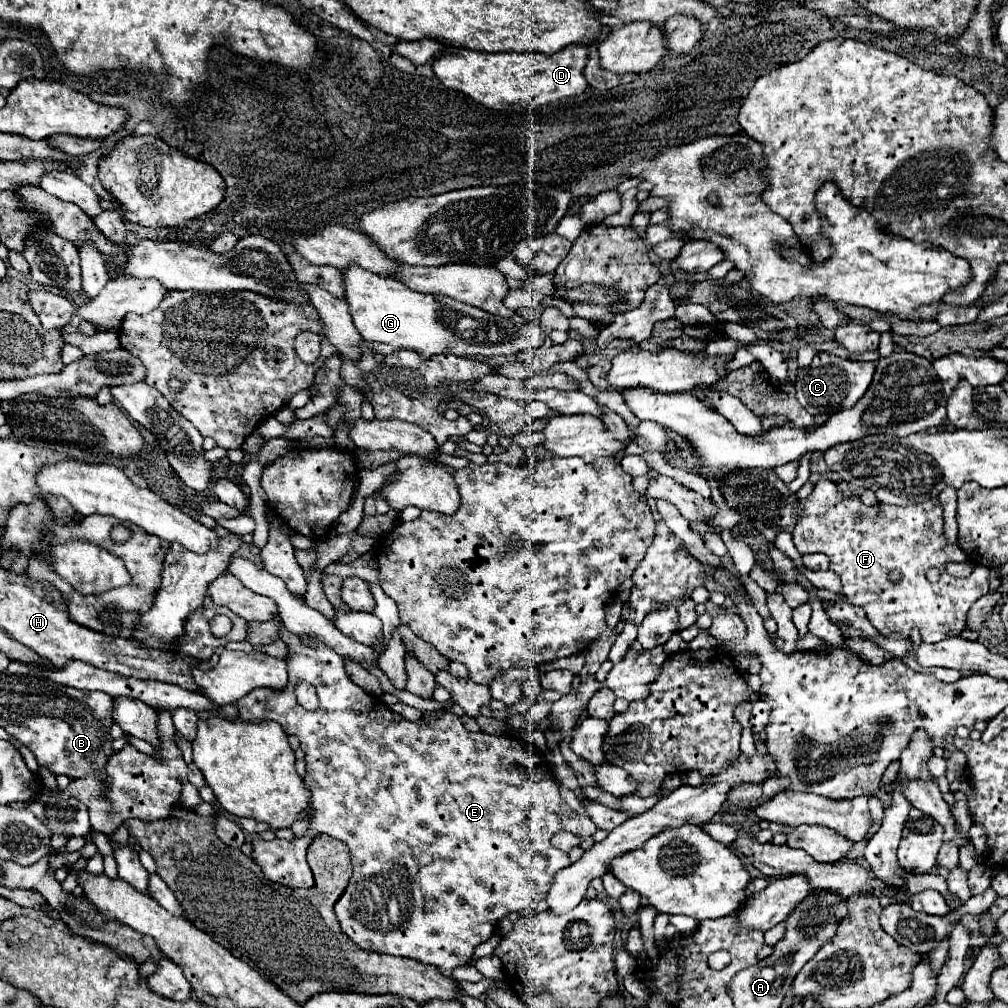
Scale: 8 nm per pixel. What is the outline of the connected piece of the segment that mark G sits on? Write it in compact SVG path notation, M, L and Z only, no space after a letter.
M350 265L350 269L344 271L344 285L352 321L368 349L374 353L388 355L400 349L410 349L424 357L438 353L452 353L458 357L496 357L514 355L524 349L540 349L546 341L546 333L538 321L516 325L512 319L494 317L474 305L454 301L446 295L414 291L394 277L380 277L360 265Z

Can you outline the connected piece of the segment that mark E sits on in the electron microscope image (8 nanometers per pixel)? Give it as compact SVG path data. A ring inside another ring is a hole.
M286 627L278 629L278 637L286 643L288 647L288 685L282 693L274 693L272 689L254 689L250 691L246 697L242 697L236 705L240 711L240 719L242 721L276 721L282 725L282 729L288 735L296 735L300 739L300 749L306 753L306 775L304 775L304 783L310 789L312 795L312 807L314 807L314 815L310 819L310 827L308 833L300 839L284 841L284 839L274 839L274 841L264 841L258 839L252 843L254 853L252 859L262 867L264 875L272 881L278 881L282 885L290 885L290 887L312 887L314 879L312 879L312 871L306 863L306 851L312 845L312 839L326 833L342 843L348 845L350 849L350 859L352 859L352 877L348 881L346 891L340 895L340 899L334 905L334 913L340 921L340 927L344 931L344 935L356 943L360 949L366 951L376 951L376 953L386 953L386 955L398 955L398 957L408 957L426 965L434 965L440 969L440 973L444 977L452 977L454 967L458 965L466 965L472 961L474 949L484 943L486 939L492 937L496 923L512 913L512 911L534 911L536 905L546 899L550 885L554 881L554 875L570 865L570 859L564 851L552 847L550 839L562 829L560 827L560 819L570 813L572 809L568 807L568 803L562 799L556 777L552 775L552 769L548 765L548 761L538 755L536 751L528 749L528 745L524 745L522 741L518 741L516 737L506 737L506 735L490 735L490 733L470 733L466 731L466 727L462 725L460 717L454 713L442 713L440 717L436 717L436 721L432 725L428 725L424 721L424 715L416 721L408 721L404 717L400 717L398 713L392 713L382 701L378 701L378 697L366 693L364 689L360 689L358 685L354 685L346 671L344 671L344 659L338 657L332 649L326 649L326 645L322 645L322 641L318 641L316 637L310 637L312 643L302 641L300 635L290 633ZM298 683L312 683L318 699L320 699L320 709L318 711L306 711L302 705L298 705L296 701L296 693L294 693L294 685Z

